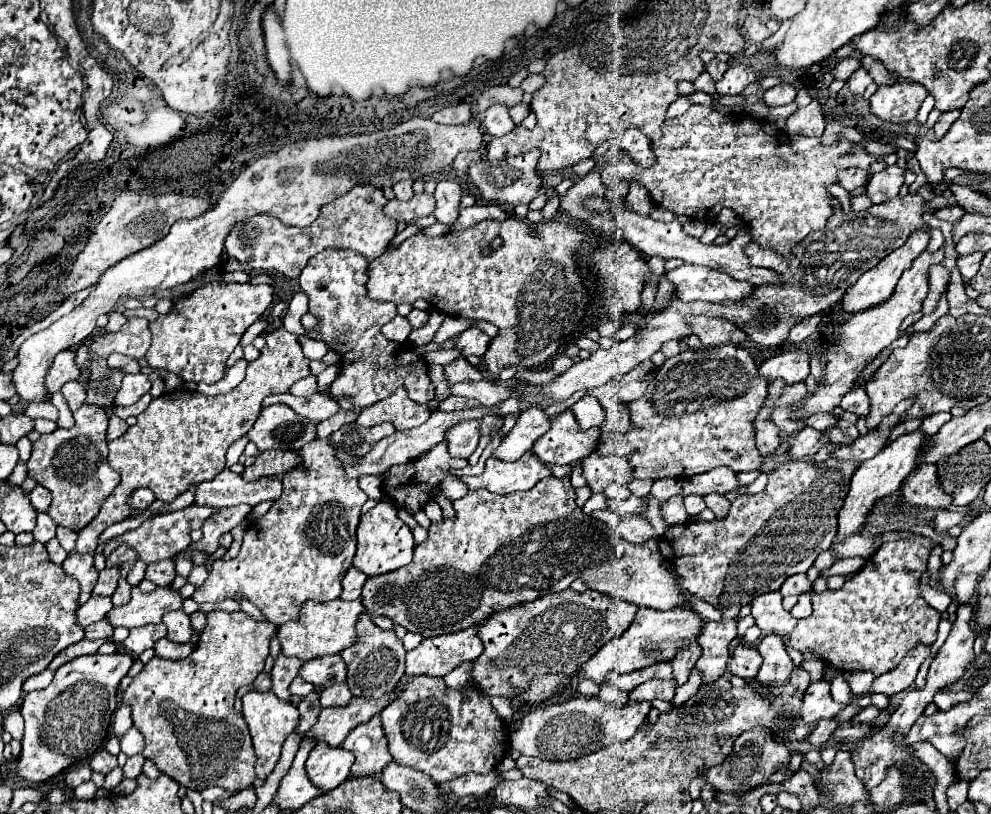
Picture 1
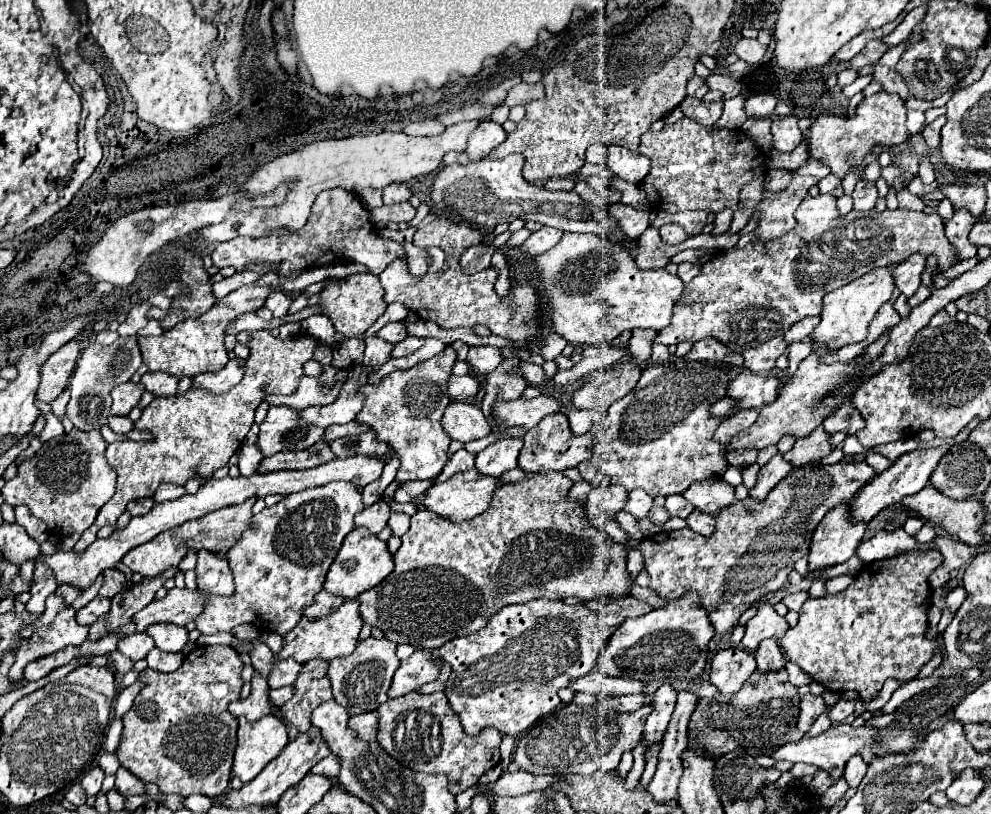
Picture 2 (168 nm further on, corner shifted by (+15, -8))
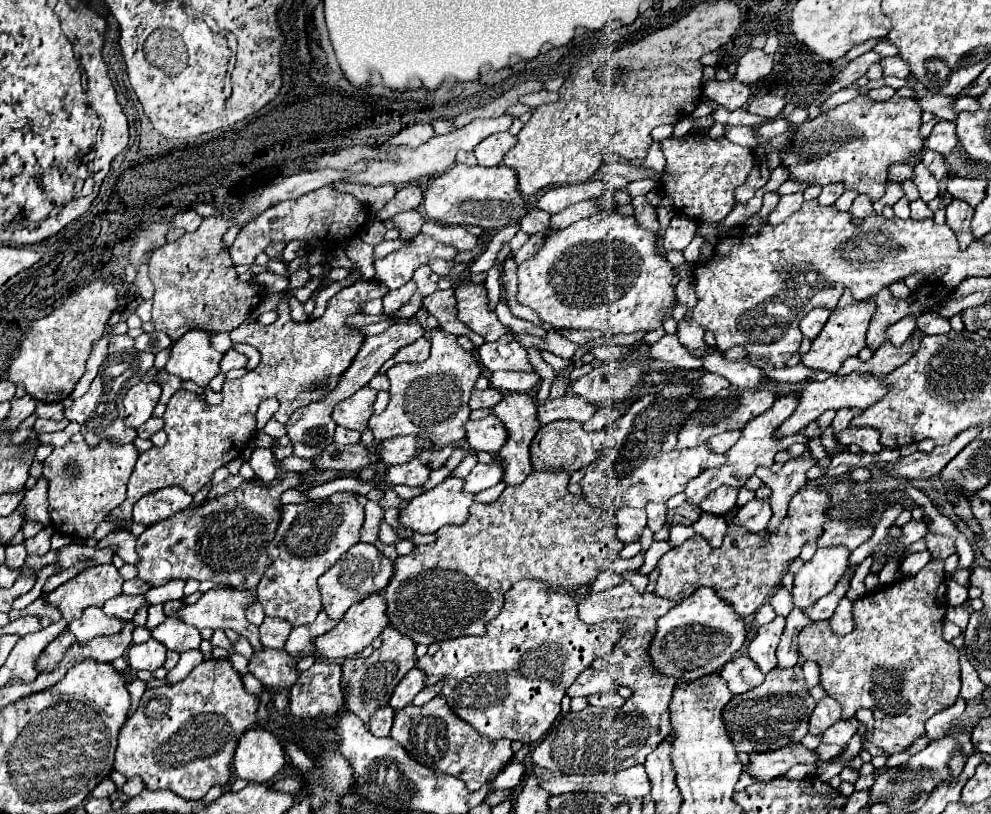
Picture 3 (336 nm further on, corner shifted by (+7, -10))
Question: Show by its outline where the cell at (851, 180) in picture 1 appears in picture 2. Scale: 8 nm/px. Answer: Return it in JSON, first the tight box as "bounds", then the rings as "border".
{"bounds":[818,175,844,197],"border":[[[828,175],[824,179],[818,181],[818,187],[820,187],[820,193],[830,193],[834,197],[840,197],[844,195],[844,189],[842,189],[842,181],[834,175]]]}

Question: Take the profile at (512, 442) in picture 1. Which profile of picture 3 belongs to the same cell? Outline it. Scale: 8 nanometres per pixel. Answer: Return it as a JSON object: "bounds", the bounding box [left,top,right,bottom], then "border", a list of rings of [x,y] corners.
{"bounds":[464,455,504,493],"border":[[[492,455],[492,463],[484,465],[478,463],[472,473],[464,479],[464,491],[466,493],[480,493],[492,485],[496,485],[502,479],[502,469],[504,469],[504,461],[500,459],[500,455]]]}

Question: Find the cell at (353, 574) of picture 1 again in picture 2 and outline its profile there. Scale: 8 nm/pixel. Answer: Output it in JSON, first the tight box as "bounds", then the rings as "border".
{"bounds":[304,589,344,619],"border":[[[322,589],[322,591],[316,595],[314,603],[304,609],[304,617],[308,617],[308,619],[326,617],[326,615],[332,613],[330,609],[336,609],[340,603],[344,603],[344,601],[340,601],[340,597],[332,597],[330,593],[324,593],[324,589]]]}

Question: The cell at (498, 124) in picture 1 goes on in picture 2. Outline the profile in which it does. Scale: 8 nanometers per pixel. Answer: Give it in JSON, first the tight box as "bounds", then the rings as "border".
{"bounds":[468,121,506,161],"border":[[[482,121],[478,125],[478,129],[468,137],[468,159],[470,161],[482,161],[490,155],[490,151],[494,147],[498,147],[504,139],[506,139],[506,131],[502,129],[502,125],[494,123],[494,121]]]}

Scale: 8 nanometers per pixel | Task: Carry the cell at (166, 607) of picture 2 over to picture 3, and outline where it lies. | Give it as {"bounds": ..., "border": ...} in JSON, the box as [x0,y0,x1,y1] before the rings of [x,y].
{"bounds":[174,587,264,651],"border":[[[212,587],[210,591],[206,591],[196,603],[188,605],[184,603],[176,613],[174,617],[196,627],[196,629],[204,629],[204,627],[210,627],[210,629],[234,629],[236,633],[240,633],[242,637],[246,637],[252,645],[254,651],[262,651],[264,645],[260,643],[260,637],[258,637],[258,627],[248,623],[246,617],[244,617],[244,609],[256,601],[256,593],[254,591],[228,591],[228,589],[222,589],[222,587]]]}

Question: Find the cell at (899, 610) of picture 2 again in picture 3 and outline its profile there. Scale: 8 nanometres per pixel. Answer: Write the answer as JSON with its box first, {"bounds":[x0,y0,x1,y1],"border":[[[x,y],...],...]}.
{"bounds":[798,559,960,755],"border":[[[932,559],[916,575],[892,585],[882,585],[872,593],[866,593],[852,605],[854,631],[848,635],[838,635],[832,631],[830,621],[814,621],[812,627],[804,627],[798,635],[798,649],[806,661],[816,661],[820,667],[820,685],[842,705],[842,719],[854,717],[858,707],[876,709],[876,727],[872,733],[872,743],[884,753],[892,755],[910,747],[920,735],[924,735],[924,723],[928,717],[940,713],[942,709],[956,703],[960,693],[960,651],[942,639],[946,603],[946,581],[944,581],[944,561]]]}

